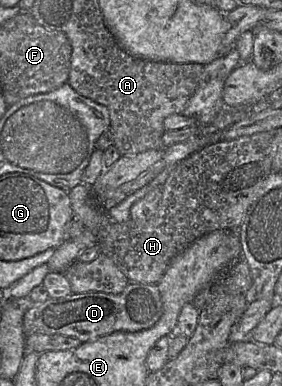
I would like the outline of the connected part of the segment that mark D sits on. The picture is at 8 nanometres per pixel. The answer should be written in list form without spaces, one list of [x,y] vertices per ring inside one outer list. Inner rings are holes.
[[[130,282],[120,294],[105,292],[84,292],[70,294],[63,298],[50,298],[40,304],[30,304],[24,315],[23,331],[25,338],[29,335],[59,334],[77,338],[82,343],[115,331],[135,332],[152,327],[162,316],[163,304],[157,284]]]

